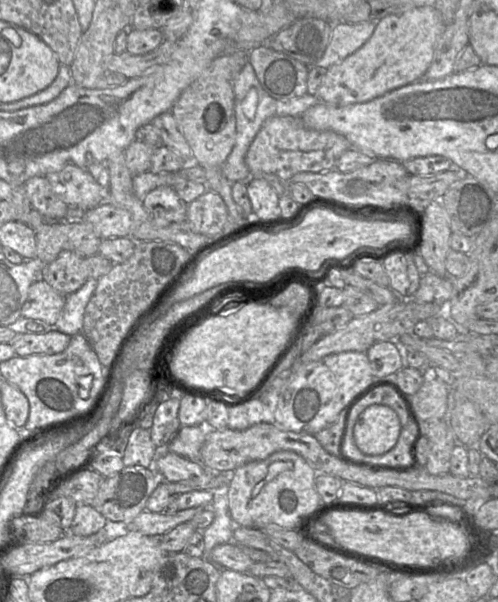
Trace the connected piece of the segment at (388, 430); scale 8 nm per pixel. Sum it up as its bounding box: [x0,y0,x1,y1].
[354,405,401,456]

